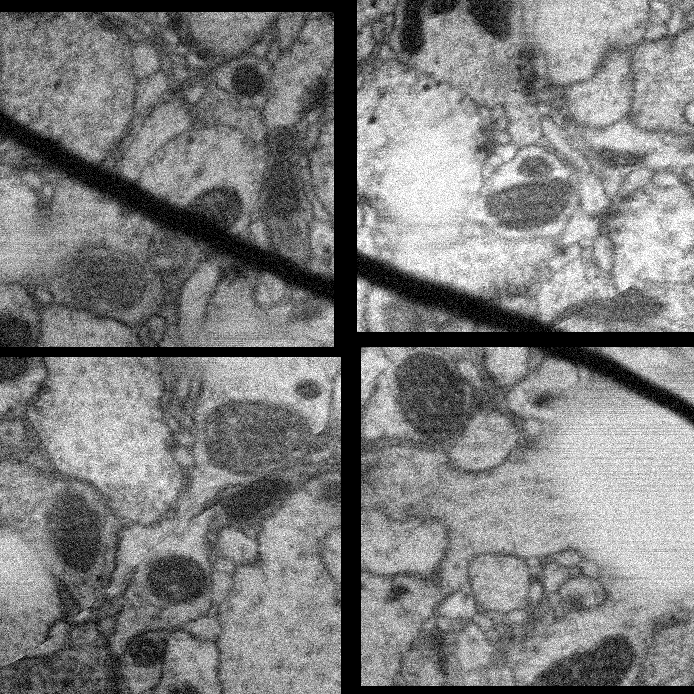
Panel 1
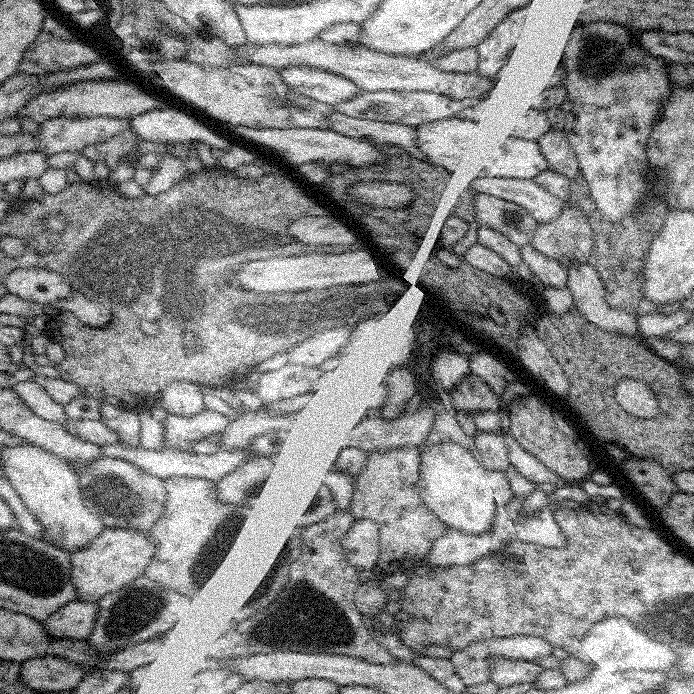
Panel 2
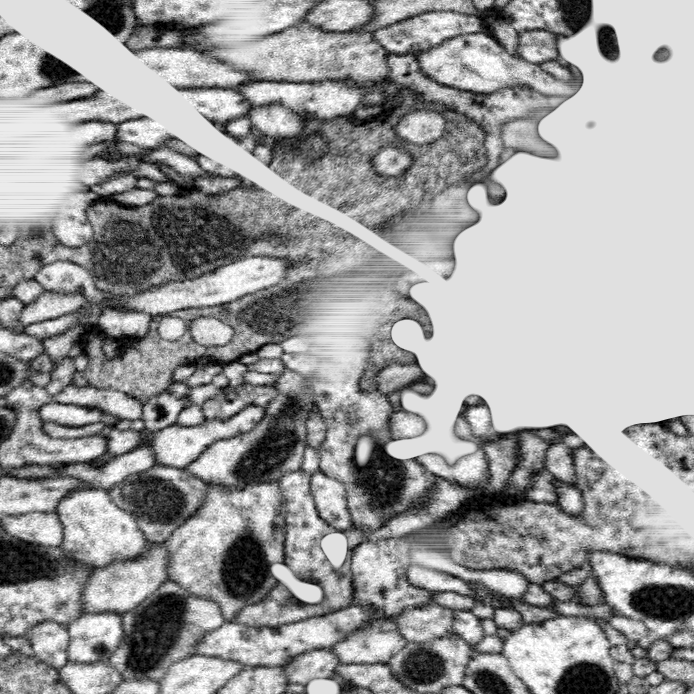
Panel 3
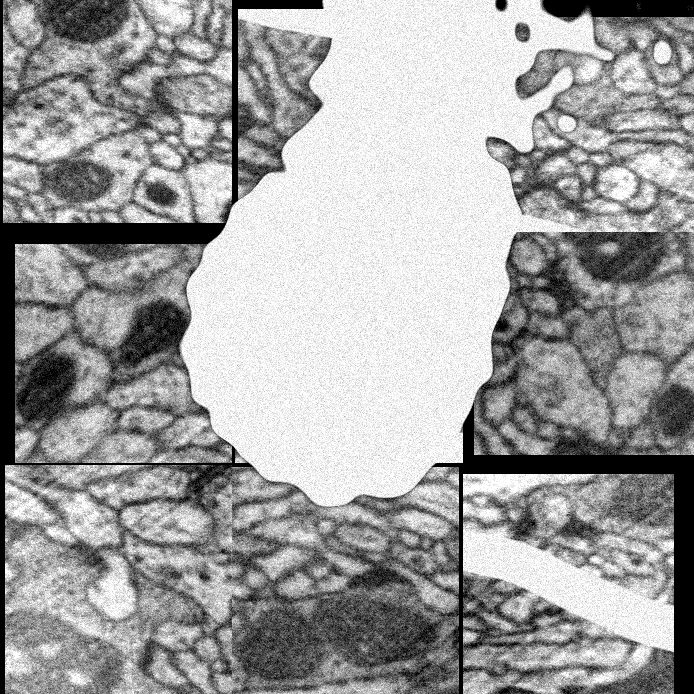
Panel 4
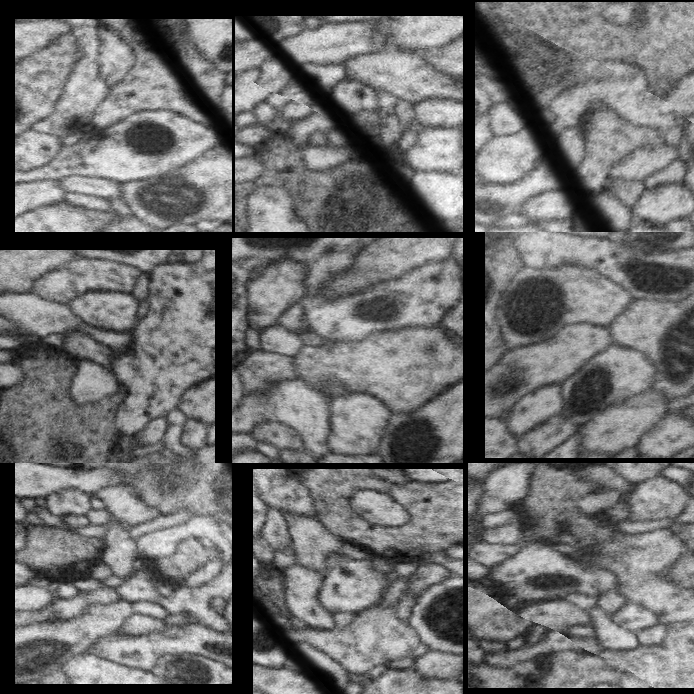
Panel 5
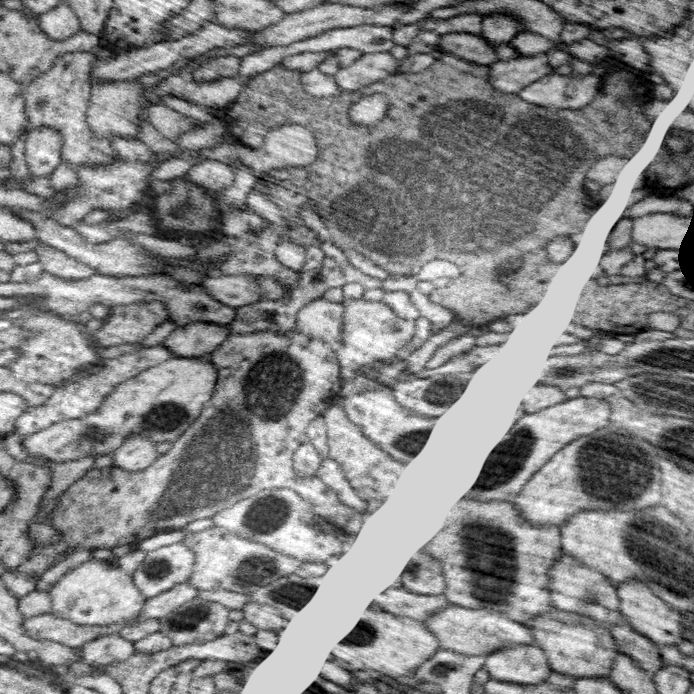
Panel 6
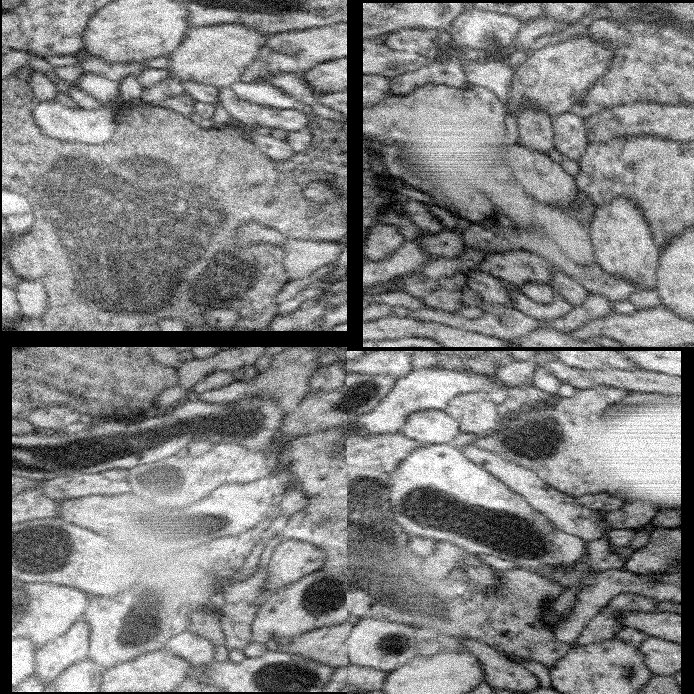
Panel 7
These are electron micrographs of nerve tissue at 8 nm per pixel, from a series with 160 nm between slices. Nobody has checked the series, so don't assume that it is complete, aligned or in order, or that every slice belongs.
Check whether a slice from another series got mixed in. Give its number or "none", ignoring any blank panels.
1

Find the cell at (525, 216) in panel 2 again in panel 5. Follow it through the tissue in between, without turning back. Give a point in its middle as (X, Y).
(208, 401)

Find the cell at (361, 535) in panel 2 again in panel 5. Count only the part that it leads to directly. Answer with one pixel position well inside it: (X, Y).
(117, 60)

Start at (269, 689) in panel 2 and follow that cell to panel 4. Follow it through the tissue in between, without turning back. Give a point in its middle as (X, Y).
(121, 454)

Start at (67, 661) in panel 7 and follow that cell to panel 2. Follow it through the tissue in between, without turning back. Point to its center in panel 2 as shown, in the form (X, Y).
(141, 612)

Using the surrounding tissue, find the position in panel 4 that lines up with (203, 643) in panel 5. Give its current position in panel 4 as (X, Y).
(552, 683)

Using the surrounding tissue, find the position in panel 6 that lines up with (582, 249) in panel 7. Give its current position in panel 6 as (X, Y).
(45, 140)

